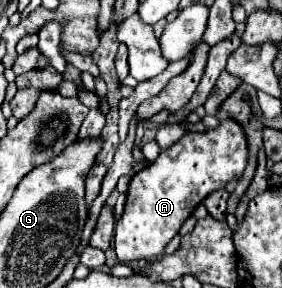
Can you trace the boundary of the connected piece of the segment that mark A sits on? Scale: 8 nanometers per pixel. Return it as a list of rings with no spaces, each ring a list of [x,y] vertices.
[[[232,116],[220,120],[220,124],[214,130],[206,132],[186,132],[176,144],[162,150],[160,156],[136,172],[130,182],[124,214],[116,220],[114,228],[114,250],[118,252],[120,262],[134,262],[144,258],[158,258],[162,256],[166,244],[178,234],[184,220],[194,212],[194,208],[214,190],[226,188],[230,180],[238,180],[248,164],[248,138],[240,122],[236,122]]]

